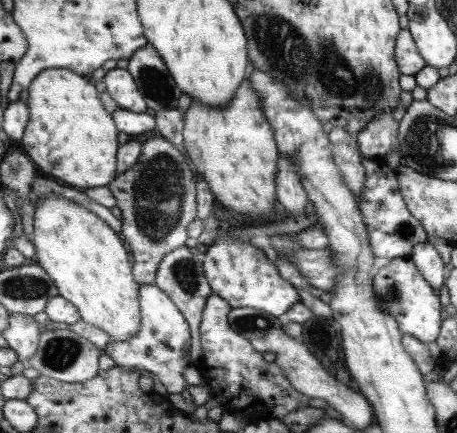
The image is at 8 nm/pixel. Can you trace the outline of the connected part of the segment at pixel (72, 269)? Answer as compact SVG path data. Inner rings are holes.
M50 195L36 207L35 238L37 263L57 282L61 296L80 308L83 320L104 329L109 341L129 340L143 327L140 289L131 275L125 243L108 223L67 197Z

